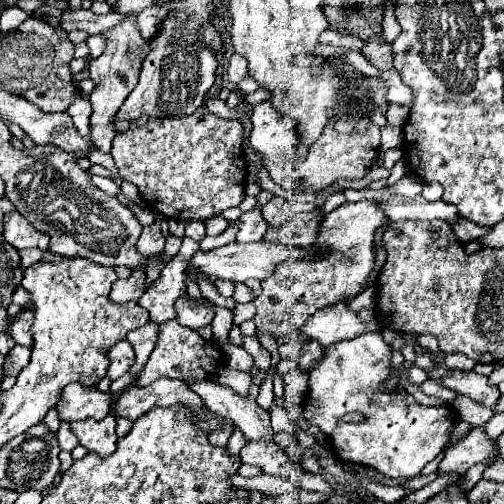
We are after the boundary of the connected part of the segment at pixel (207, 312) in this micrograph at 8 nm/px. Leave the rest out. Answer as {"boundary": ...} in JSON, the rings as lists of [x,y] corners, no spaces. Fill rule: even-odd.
{"boundary":[[[181,295],[177,299],[175,311],[177,311],[179,325],[189,327],[189,329],[199,329],[199,327],[209,325],[211,319],[213,319],[213,315],[215,315],[215,311],[211,307],[199,305],[199,303],[191,301],[187,295]]]}

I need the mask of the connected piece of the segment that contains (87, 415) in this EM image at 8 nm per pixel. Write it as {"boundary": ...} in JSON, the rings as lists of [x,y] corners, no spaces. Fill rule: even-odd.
{"boundary":[[[69,383],[55,405],[59,421],[83,421],[83,419],[103,419],[113,405],[109,393],[101,393],[97,387],[81,387],[79,383]]]}

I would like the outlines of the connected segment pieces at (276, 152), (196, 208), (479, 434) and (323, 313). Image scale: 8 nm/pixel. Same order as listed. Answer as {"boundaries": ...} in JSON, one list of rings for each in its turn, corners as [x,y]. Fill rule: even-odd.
{"boundaries":[[[[269,101],[259,103],[253,107],[253,131],[251,131],[251,147],[261,153],[265,167],[275,183],[279,183],[283,189],[289,191],[323,191],[331,183],[339,179],[363,179],[367,171],[371,169],[373,159],[379,153],[379,127],[371,125],[365,135],[341,135],[333,129],[333,125],[325,127],[321,139],[313,143],[307,157],[303,161],[297,161],[293,155],[295,143],[297,143],[297,131],[293,127],[293,121],[285,117],[279,109],[275,109]]],[[[205,107],[183,119],[145,123],[133,135],[117,135],[113,161],[123,181],[135,183],[143,203],[169,219],[207,221],[229,207],[239,207],[245,197],[247,161],[241,147],[243,125],[219,119]]],[[[473,427],[471,433],[457,441],[455,445],[449,445],[445,449],[445,457],[439,463],[439,471],[441,473],[451,473],[457,471],[459,475],[465,475],[465,471],[471,465],[477,463],[493,463],[497,457],[497,441],[489,439],[485,435],[483,427]],[[485,457],[485,461],[483,461]]],[[[335,303],[313,313],[301,327],[301,335],[317,341],[321,347],[329,347],[339,341],[355,339],[361,333],[377,331],[379,323],[361,323],[357,315],[347,307],[347,303]]]]}

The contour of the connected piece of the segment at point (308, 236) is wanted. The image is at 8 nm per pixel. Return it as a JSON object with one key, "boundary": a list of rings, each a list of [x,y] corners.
{"boundary":[[[311,211],[311,213],[303,213],[303,215],[295,215],[295,221],[291,224],[286,223],[279,229],[268,229],[263,237],[263,241],[277,241],[283,245],[311,245],[315,241],[315,233],[321,227],[321,219],[323,213],[319,211]]]}

